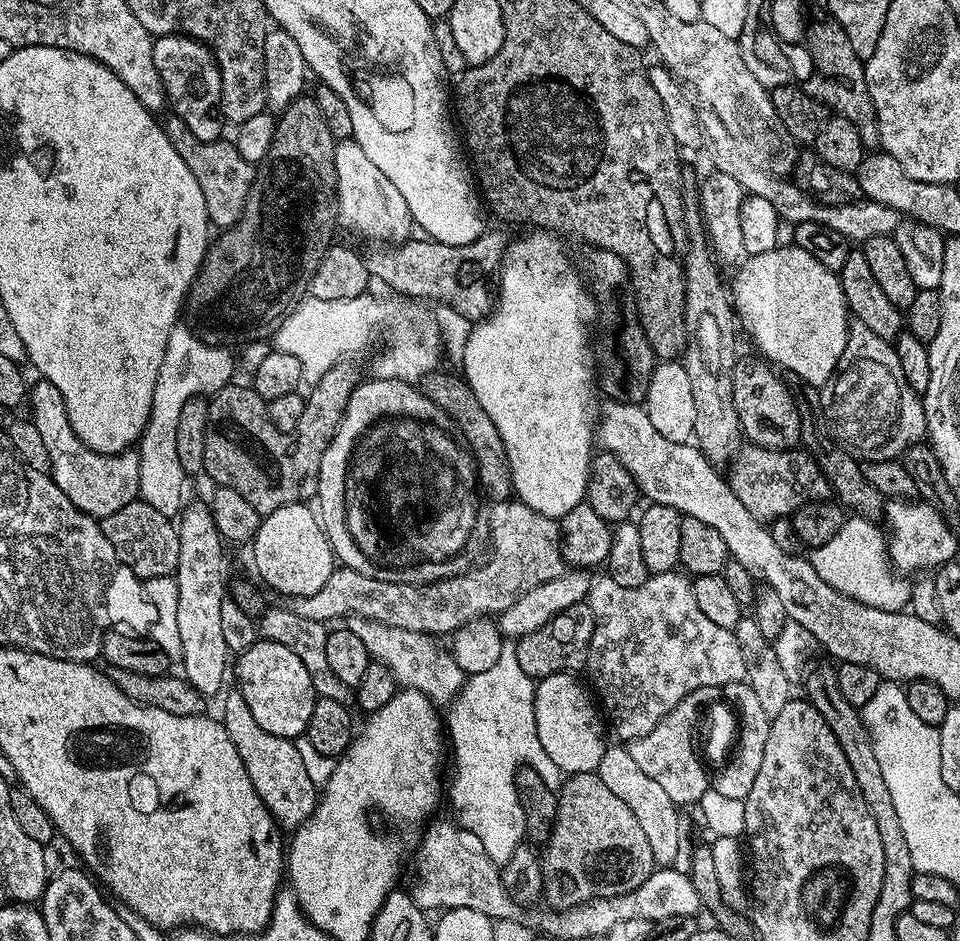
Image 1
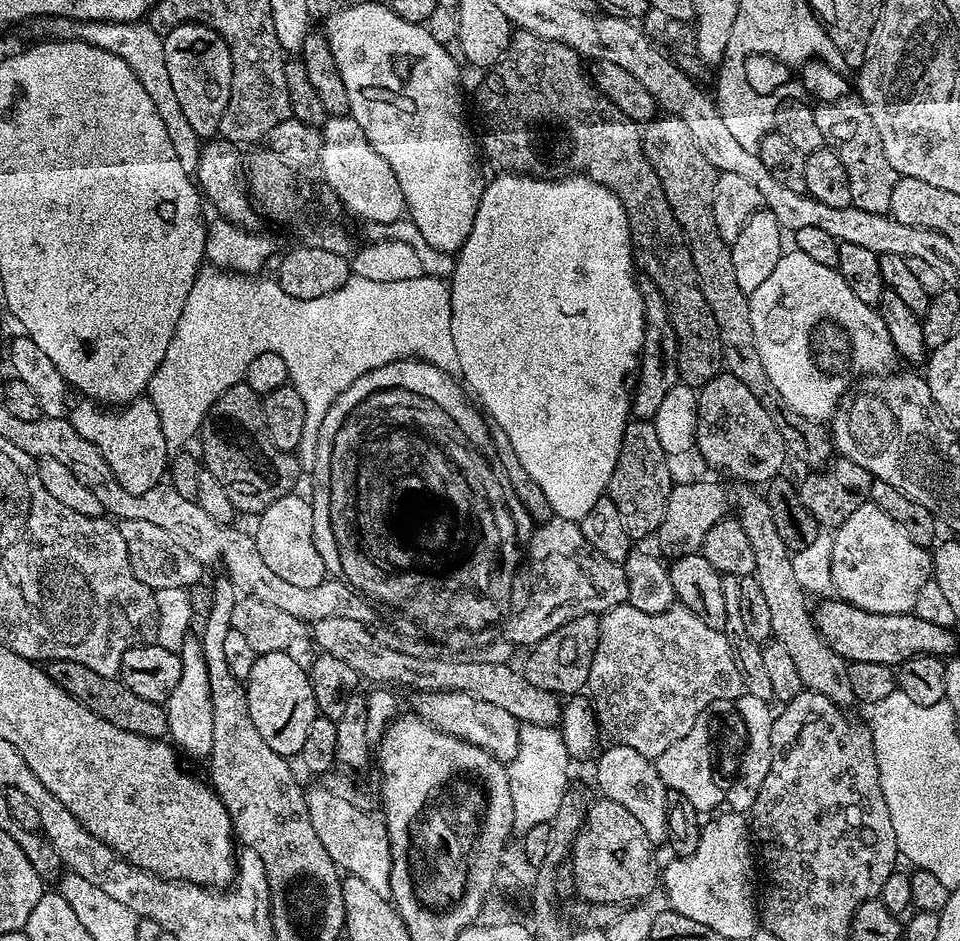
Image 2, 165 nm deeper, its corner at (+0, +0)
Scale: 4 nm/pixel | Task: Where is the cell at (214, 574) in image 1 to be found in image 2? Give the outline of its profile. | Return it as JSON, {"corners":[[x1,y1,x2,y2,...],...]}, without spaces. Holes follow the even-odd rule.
{"corners":[[189,634,180,651,182,678,174,694,170,694,166,711,168,714,168,736,181,753,207,758,214,746,214,702,210,690,210,674,206,670,206,658,199,639],[184,751,184,752,183,752]]}

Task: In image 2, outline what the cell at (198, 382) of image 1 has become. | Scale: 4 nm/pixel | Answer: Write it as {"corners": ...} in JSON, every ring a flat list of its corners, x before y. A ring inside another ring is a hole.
{"corners":[[201,267,200,273,196,275,194,286,186,298,186,306,182,310,182,318,178,318,178,326,174,330,174,338,170,338,170,346,166,350,158,370,152,375,152,381,150,381,146,389,147,399,151,400,154,410,158,410,158,418,162,422,162,434,170,446,184,444,191,436,193,439,199,433,202,422,206,418,208,411,214,406,214,402,218,402,218,398,222,398,222,394,226,394,226,390,230,390,230,386,241,383,247,377,250,362,254,362,254,358,258,358,258,354,266,354,267,352,278,354,278,358,282,358,282,362,286,362,286,370,288,371,288,378,292,387,298,390,298,394,302,394,302,402,306,406,306,423,302,426,302,442,298,449,298,459,301,469,304,470,310,470,314,466,314,458,318,454,318,434,322,430,322,422,330,414,330,408,338,402,338,398,351,384,358,382,358,378,362,378,362,374,366,374,378,366,386,366,395,360,415,358,425,360,430,366,438,366,438,370,442,370,446,374,455,377,460,376,458,350,454,346,454,334,450,330,450,322,452,321,452,290,447,279,420,275,416,278,403,279,400,282,372,282,369,279,353,275,342,287,334,290,329,296,299,300,290,294,286,294,286,290,282,290,275,279,266,278,270,280,259,280,261,277,256,274,244,275,239,271,233,270,225,270,226,272,223,272,220,268,208,267]]}

